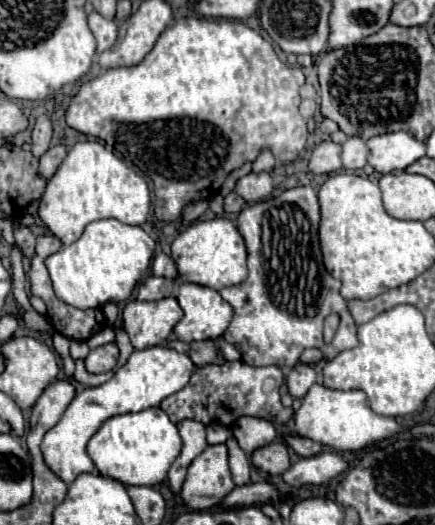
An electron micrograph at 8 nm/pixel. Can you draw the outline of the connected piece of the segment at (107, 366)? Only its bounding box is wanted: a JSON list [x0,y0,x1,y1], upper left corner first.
[84,344,118,374]

